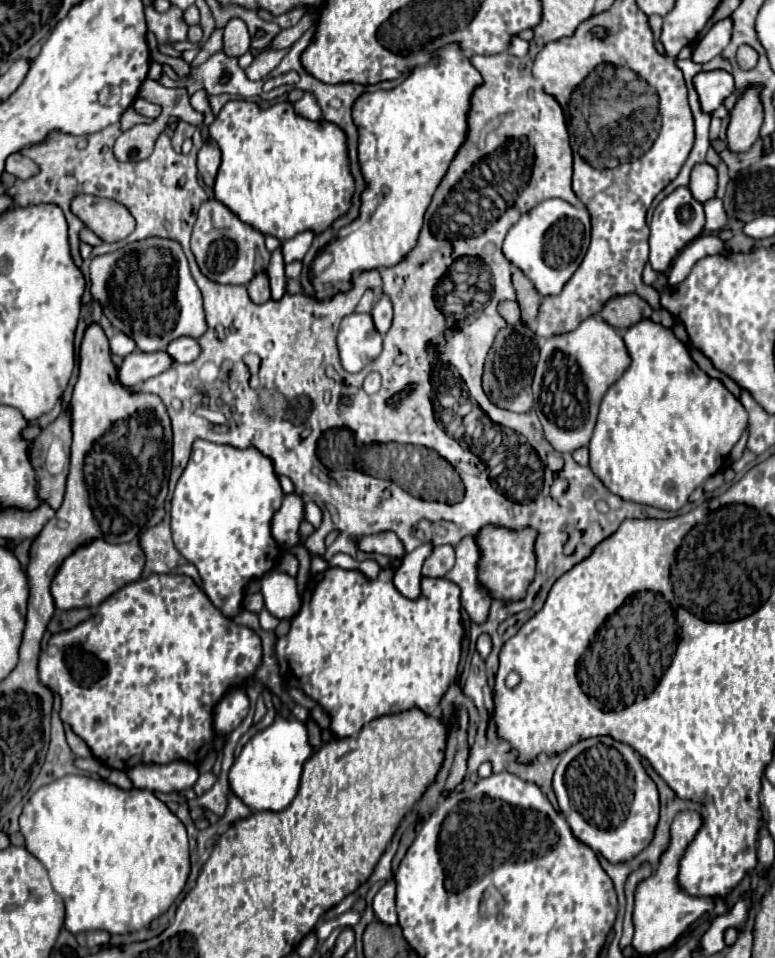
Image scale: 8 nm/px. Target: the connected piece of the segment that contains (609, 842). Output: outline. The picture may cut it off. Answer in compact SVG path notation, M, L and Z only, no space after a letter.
M593 737L569 747L561 755L561 763L555 771L553 791L573 835L583 845L603 855L609 863L623 863L633 859L653 839L653 831L659 821L659 793L655 783L645 773L639 755L625 743L619 743L611 737Z

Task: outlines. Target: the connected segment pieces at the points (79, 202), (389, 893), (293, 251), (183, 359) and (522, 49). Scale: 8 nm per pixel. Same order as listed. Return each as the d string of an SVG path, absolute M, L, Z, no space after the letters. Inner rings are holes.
M77 195L71 201L71 211L95 233L101 241L121 241L133 229L135 221L129 211L117 201L95 197L95 195Z
M387 881L373 899L373 911L377 921L387 925L397 925L397 911L395 911L395 881Z
M303 231L303 233L299 233L299 235L295 235L295 237L287 239L287 241L283 241L281 251L283 251L283 259L285 259L285 263L301 261L301 259L305 257L305 253L309 251L313 237L315 237L313 231Z
M179 337L179 339L171 341L165 351L171 355L171 359L175 363L189 363L199 355L199 345L191 337Z
M517 36L513 37L509 49L507 49L507 53L517 57L525 57L527 51L529 51L529 42L521 41L521 38Z

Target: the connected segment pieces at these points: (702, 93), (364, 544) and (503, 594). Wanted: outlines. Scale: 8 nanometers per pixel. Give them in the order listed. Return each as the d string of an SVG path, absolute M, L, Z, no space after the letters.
M721 69L709 73L697 73L693 85L697 89L701 109L707 113L713 113L735 91L733 77Z
M391 531L361 537L359 539L359 549L365 551L365 553L379 553L379 555L389 555L389 557L401 557L403 555L403 543Z
M485 527L477 535L477 543L481 549L479 559L479 581L489 589L491 597L499 597L503 601L517 601L525 595L527 585L535 575L535 555L533 555L535 531L507 531L501 527Z

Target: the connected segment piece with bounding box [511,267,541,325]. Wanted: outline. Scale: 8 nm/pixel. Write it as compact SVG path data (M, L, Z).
M517 267L511 269L511 281L513 281L515 293L517 293L517 303L521 307L521 321L525 325L531 325L537 317L541 295L535 291L533 283Z

